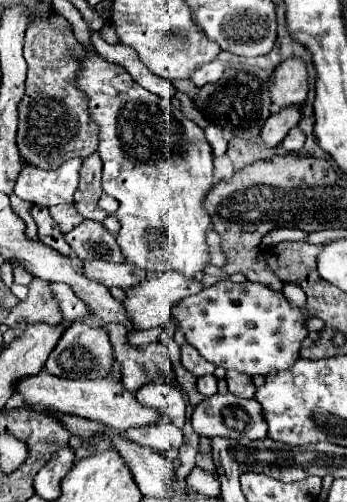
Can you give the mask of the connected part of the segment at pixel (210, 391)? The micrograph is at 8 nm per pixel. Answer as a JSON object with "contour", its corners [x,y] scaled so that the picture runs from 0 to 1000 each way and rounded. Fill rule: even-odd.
{"contour":[[[591,747],[568,755],[568,779],[591,791],[608,791],[625,783],[625,751],[620,747]]]}

